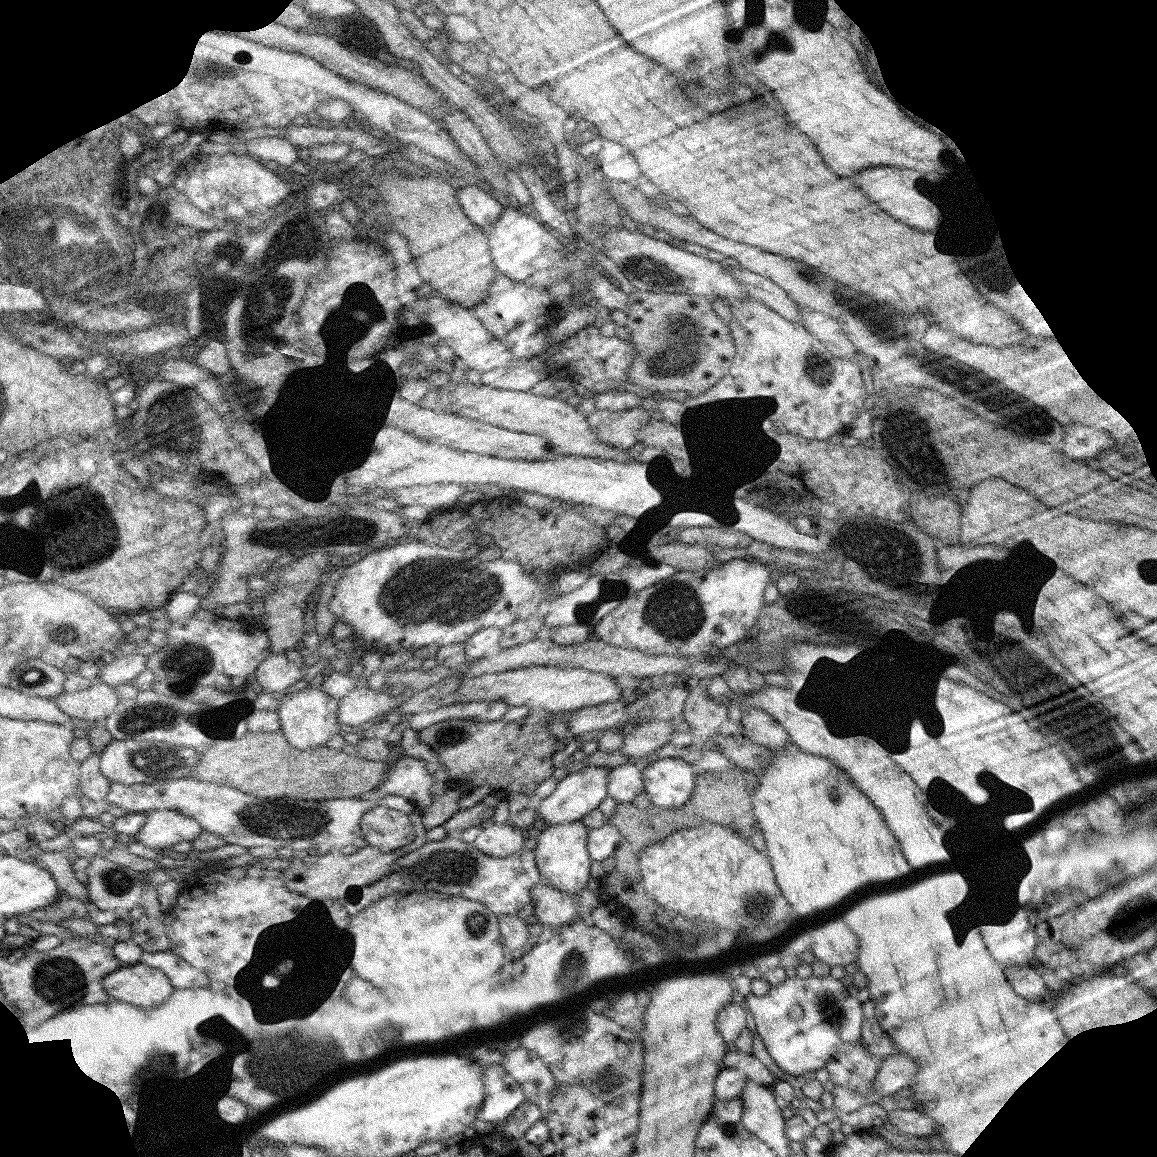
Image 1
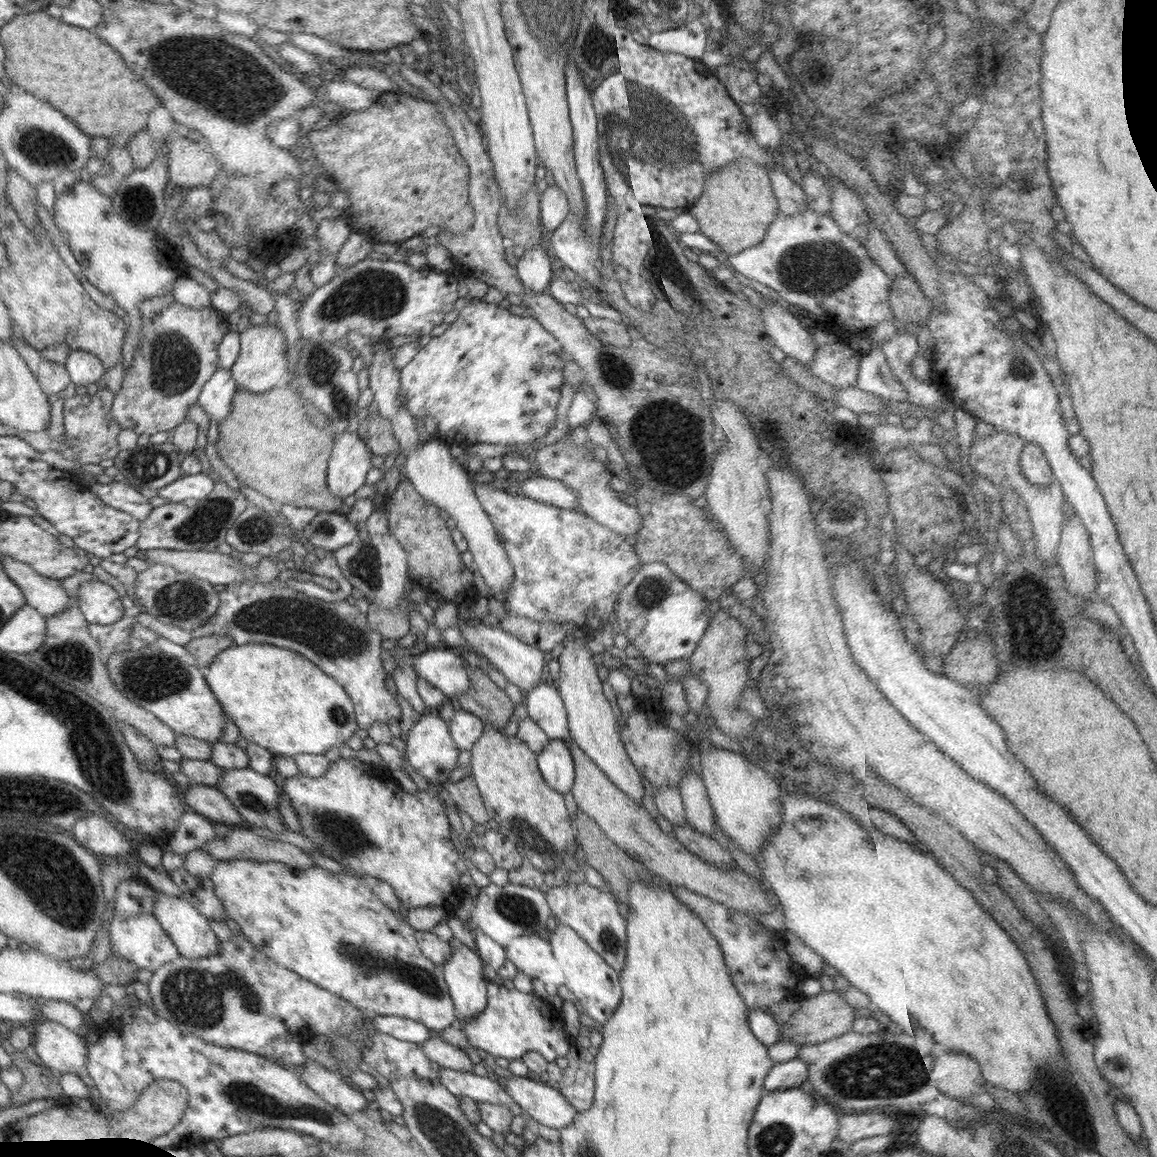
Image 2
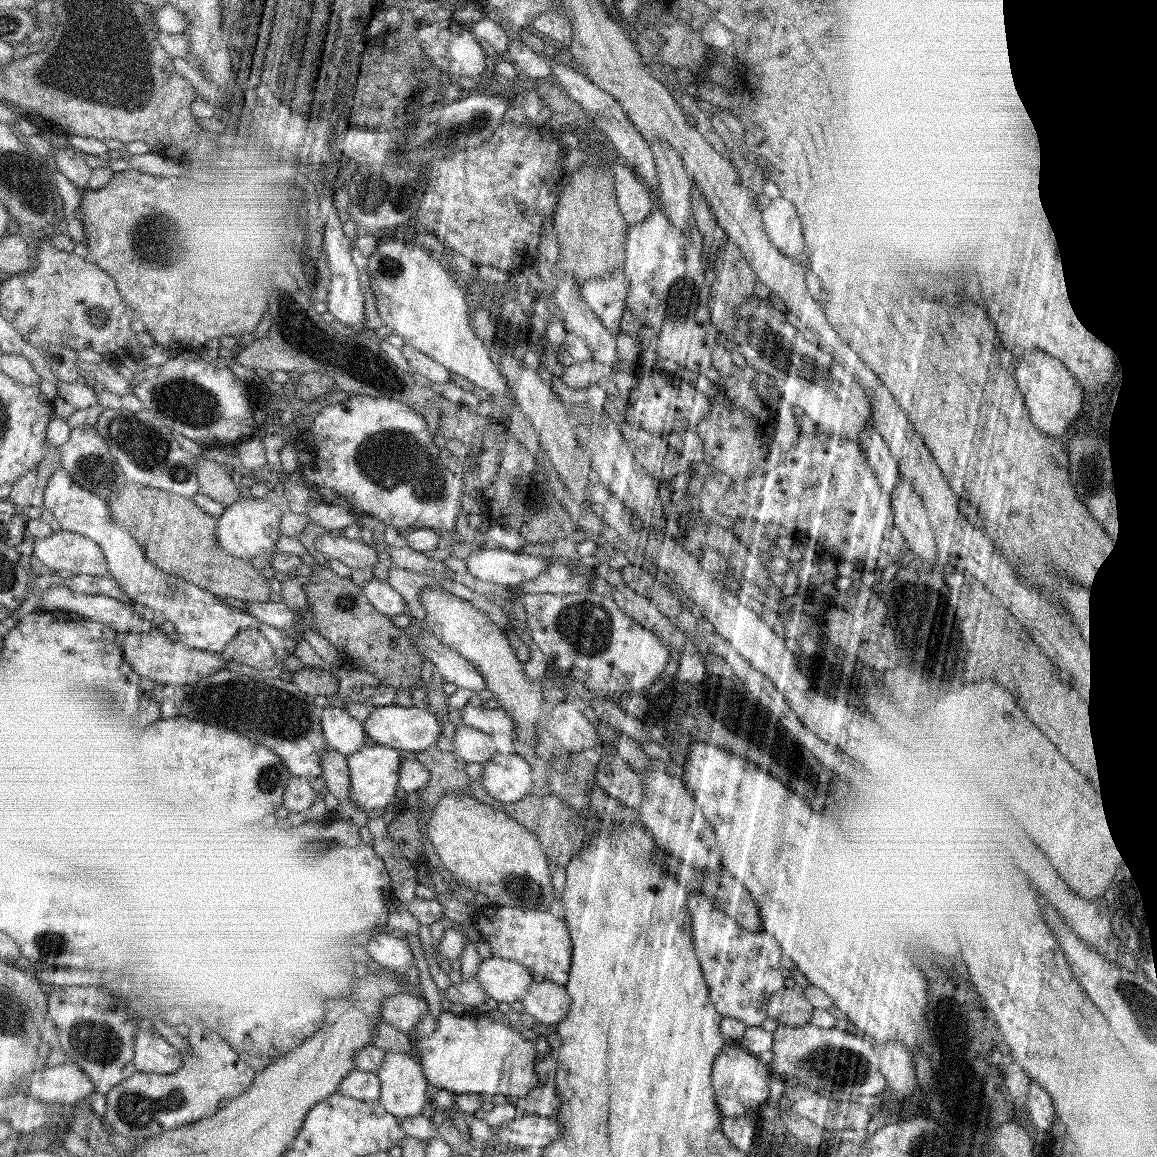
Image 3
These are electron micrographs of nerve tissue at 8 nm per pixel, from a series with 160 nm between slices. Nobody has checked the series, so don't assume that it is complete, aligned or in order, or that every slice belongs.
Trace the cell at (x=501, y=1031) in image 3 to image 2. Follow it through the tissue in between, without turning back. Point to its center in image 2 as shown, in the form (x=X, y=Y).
(x=513, y=1020)

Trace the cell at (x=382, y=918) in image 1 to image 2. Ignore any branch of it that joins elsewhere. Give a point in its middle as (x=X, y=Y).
(x=281, y=701)

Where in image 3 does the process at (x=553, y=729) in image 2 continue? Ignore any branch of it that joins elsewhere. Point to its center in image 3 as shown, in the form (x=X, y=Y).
(x=473, y=746)

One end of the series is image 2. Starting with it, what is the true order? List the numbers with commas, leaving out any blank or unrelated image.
2, 3, 1

